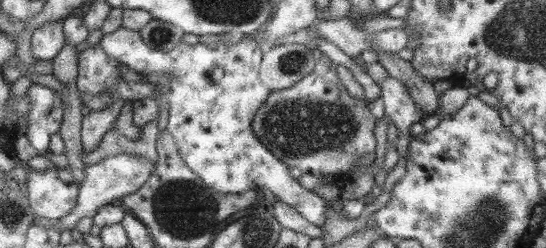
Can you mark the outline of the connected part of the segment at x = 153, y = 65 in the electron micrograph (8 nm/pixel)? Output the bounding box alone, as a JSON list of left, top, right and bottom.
[99,27,326,226]

